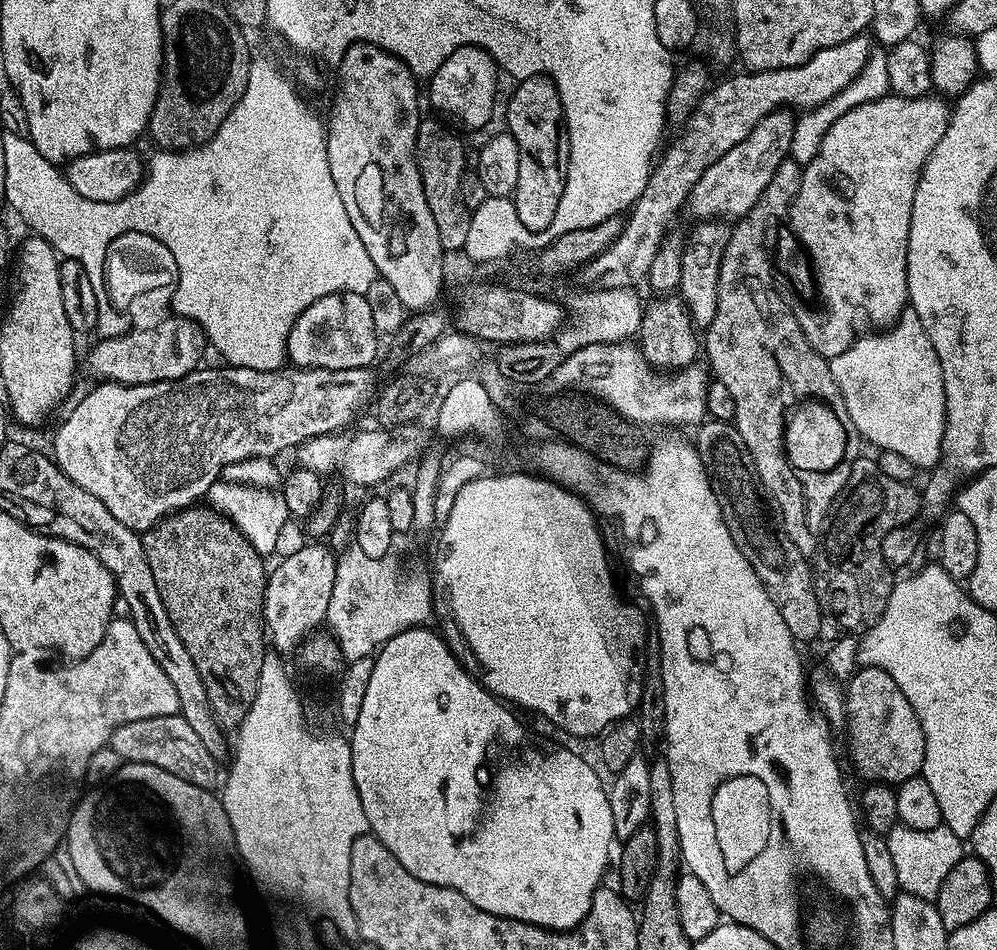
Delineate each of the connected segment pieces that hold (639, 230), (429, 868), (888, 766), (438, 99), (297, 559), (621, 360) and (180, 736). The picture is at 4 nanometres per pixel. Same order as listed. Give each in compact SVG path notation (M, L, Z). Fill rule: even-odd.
M861 34L838 46L818 50L802 66L783 68L782 70L766 70L765 72L744 70L741 71L741 76L732 76L729 80L722 81L717 88L716 85L709 87L708 92L683 125L682 131L684 133L673 142L664 157L662 157L663 155L659 157L658 163L649 172L646 190L642 190L642 194L636 200L630 215L625 219L620 237L602 254L598 254L589 264L582 265L575 273L577 282L581 284L579 287L584 290L600 289L604 291L614 288L635 289L640 284L643 285L650 274L650 266L654 263L654 254L658 254L661 242L665 236L669 235L671 228L668 227L671 226L676 211L679 208L681 211L687 205L690 190L698 182L698 178L702 178L702 174L706 174L706 170L710 170L710 166L714 166L714 162L718 162L718 158L722 158L722 154L726 154L726 150L734 150L734 146L738 146L738 142L742 142L742 138L746 138L746 134L750 134L750 130L754 130L754 126L758 126L758 122L762 122L762 118L766 118L771 112L797 110L796 108L811 110L822 106L824 102L830 102L830 98L834 98L842 90L846 90L846 86L850 86L850 82L854 82L854 78L858 78L862 66L866 66L873 50L873 41L867 35Z
M428 626L406 629L405 632L390 638L385 644L381 645L374 656L374 670L370 670L370 682L366 685L366 694L362 698L362 710L358 710L358 722L351 725L350 728L354 782L358 786L358 798L362 798L362 810L366 810L371 835L377 836L386 846L386 850L390 850L390 854L394 854L394 858L398 858L398 862L402 862L402 866L406 866L406 870L410 870L410 874L414 874L414 878L418 878L422 882L430 882L434 886L446 886L450 890L458 890L458 894L462 894L462 898L470 898L470 902L474 902L474 906L478 906L478 910L486 910L486 914L498 914L502 918L526 922L539 928L548 928L551 932L569 932L572 928L577 928L586 918L596 889L601 887L603 880L600 879L603 878L604 871L608 868L608 855L612 852L612 844L614 845L616 831L614 830L614 818L610 818L610 802L608 801L608 790L605 781L600 781L599 774L578 753L571 752L566 745L559 744L556 740L547 740L546 737L531 732L515 716L517 713L505 701L493 696L487 688L482 687L480 682L464 669L460 659L453 654L443 635L439 631L431 632L430 629L431 627Z
M857 667L846 684L846 729L848 728L848 748L852 751L852 764L865 776L865 781L878 784L898 786L910 778L921 775L923 770L924 735L918 722L918 714L914 714L914 706L902 690L898 690L898 682L886 674L886 670Z
M459 47L446 62L431 73L426 98L445 121L468 130L484 127L492 118L496 104L499 67L488 51L480 47ZM448 119L448 120L447 120ZM456 123L456 124L455 124Z
M308 542L306 545L304 545L304 548L299 551L295 551L295 553L289 557L286 557L284 559L281 559L279 561L277 568L274 567L269 571L268 573L268 585L266 586L266 590L264 591L264 627L266 629L266 636L267 639L270 641L271 647L272 644L277 653L285 654L284 652L288 652L291 650L299 649L300 645L304 643L304 641L310 636L310 634L315 633L317 631L316 628L325 623L325 616L327 614L327 607L329 605L330 601L330 594L333 593L333 587L334 587L334 578L335 578L335 568L336 568L336 560L337 560L337 553L333 551L331 547L325 546L323 548L323 543L320 542Z
M584 342L573 348L576 349L565 355L558 370L554 370L554 374L550 374L550 378L546 381L547 387L553 388L551 390L553 393L587 394L611 408L613 412L617 412L622 418L629 420L631 424L641 426L649 426L648 424L692 424L691 426L696 426L708 416L710 372L707 367L699 363L690 364L686 368L665 375L668 376L665 380L655 380L652 377L653 369L635 343Z
M180 715L159 716L158 718L138 718L113 728L110 746L119 754L121 761L137 764L153 764L162 770L170 770L186 778L199 788L211 789L212 783L222 776L221 761L206 750L202 738L194 731L194 726ZM221 768L221 772L220 772Z

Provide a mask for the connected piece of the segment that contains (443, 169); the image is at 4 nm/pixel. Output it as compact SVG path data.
M421 119L418 126L416 165L422 178L422 190L426 194L426 206L430 206L430 215L438 226L438 238L445 253L459 253L466 242L466 233L470 231L472 217L472 212L464 205L464 196L460 193L460 183L464 180L464 144L451 132L451 127L445 126L439 119L433 119Z

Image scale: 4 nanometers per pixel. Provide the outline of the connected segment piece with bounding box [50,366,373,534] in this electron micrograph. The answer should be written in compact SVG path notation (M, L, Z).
M285 366L273 372L263 372L262 370L250 370L249 368L204 368L197 367L196 371L186 374L177 380L167 380L166 382L150 382L149 384L114 384L111 382L100 382L92 388L72 409L68 412L68 417L56 428L56 433L52 436L52 448L50 455L66 474L82 490L90 490L122 526L130 526L130 530L138 533L149 532L155 528L165 516L171 516L173 512L179 512L182 508L191 508L197 503L196 500L207 497L212 485L221 479L221 472L224 467L232 463L240 463L243 460L258 459L260 457L276 458L279 452L295 450L310 438L315 436L331 436L339 433L356 415L360 412L360 407L368 400L368 395L372 392L372 371L371 367L355 368L354 370L322 370L321 368L297 368L295 366Z

